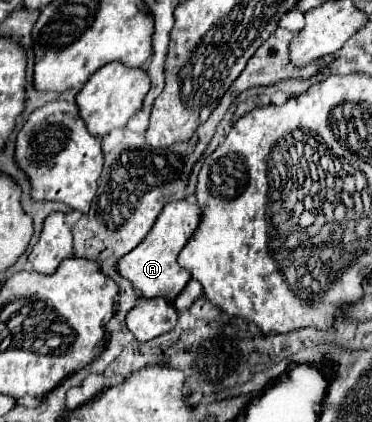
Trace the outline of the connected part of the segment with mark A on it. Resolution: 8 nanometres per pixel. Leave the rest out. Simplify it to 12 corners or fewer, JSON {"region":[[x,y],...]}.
{"region":[[166,204],[116,264],[144,298],[174,302],[190,280],[176,258],[202,212]]}

